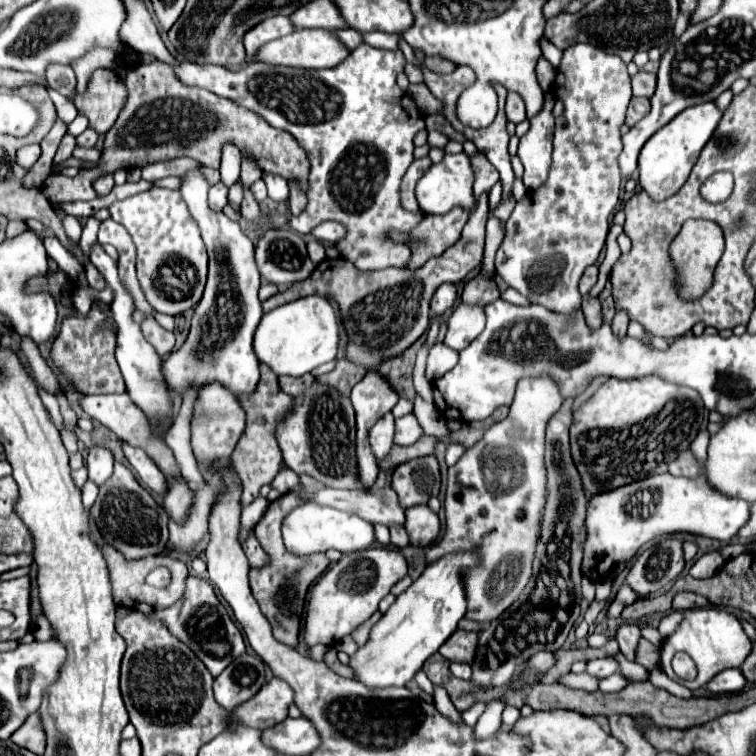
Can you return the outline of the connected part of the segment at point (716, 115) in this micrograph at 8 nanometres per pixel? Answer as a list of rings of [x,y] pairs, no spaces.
[[[706,102],[702,106],[692,106],[678,114],[678,118],[670,120],[658,134],[646,142],[640,152],[638,170],[640,170],[640,186],[650,194],[654,200],[666,200],[668,196],[676,194],[690,176],[692,166],[696,164],[700,150],[710,140],[714,128],[718,126],[722,112],[714,106],[714,102]]]

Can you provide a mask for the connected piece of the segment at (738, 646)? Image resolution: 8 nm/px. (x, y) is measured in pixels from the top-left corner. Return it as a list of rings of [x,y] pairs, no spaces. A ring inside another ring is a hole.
[[[694,608],[694,610],[686,610],[684,618],[682,618],[680,626],[674,630],[674,634],[662,640],[660,668],[662,668],[662,672],[668,674],[668,678],[672,678],[674,682],[680,682],[680,678],[672,672],[670,660],[676,652],[686,652],[688,656],[692,656],[692,660],[698,668],[698,676],[696,676],[696,680],[688,682],[688,688],[698,690],[704,684],[708,684],[720,670],[738,668],[742,664],[742,660],[750,654],[750,648],[752,648],[750,638],[746,636],[740,622],[732,614],[728,614],[724,610],[716,610],[716,608]]]

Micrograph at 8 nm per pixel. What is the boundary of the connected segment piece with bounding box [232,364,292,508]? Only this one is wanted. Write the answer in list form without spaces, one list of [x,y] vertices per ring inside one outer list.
[[[260,364],[260,384],[254,392],[254,400],[244,400],[242,398],[242,408],[248,414],[248,424],[246,424],[246,434],[240,438],[234,454],[232,454],[232,462],[234,468],[238,472],[238,476],[242,478],[242,508],[250,502],[254,502],[254,498],[258,498],[258,492],[264,484],[272,482],[274,476],[280,472],[280,464],[282,464],[282,454],[280,448],[276,444],[274,438],[274,426],[284,418],[286,410],[290,410],[290,396],[284,394],[278,386],[278,378],[276,374],[270,370],[270,366]]]

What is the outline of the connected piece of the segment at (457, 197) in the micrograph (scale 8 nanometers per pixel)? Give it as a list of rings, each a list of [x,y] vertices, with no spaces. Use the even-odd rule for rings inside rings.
[[[446,154],[442,158],[444,168],[430,168],[416,186],[416,200],[420,204],[420,210],[426,214],[446,214],[454,206],[462,206],[472,210],[474,208],[474,194],[472,194],[472,184],[474,184],[474,172],[470,166],[470,158],[462,154]]]

